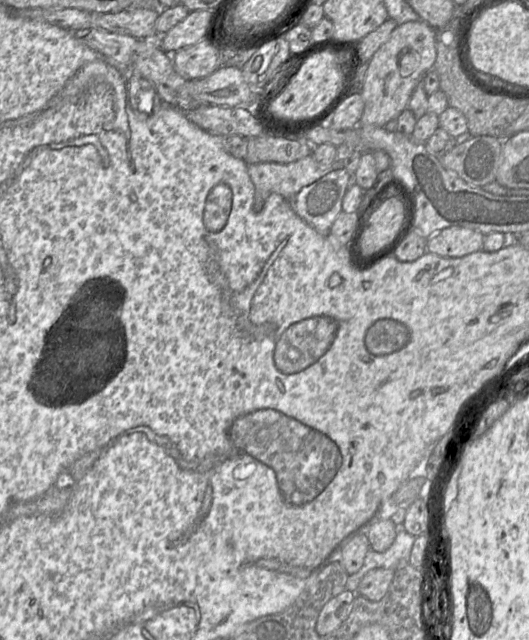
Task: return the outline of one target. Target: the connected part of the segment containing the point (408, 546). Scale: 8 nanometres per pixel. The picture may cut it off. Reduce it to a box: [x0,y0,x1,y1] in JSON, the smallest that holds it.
[346,528,415,592]

